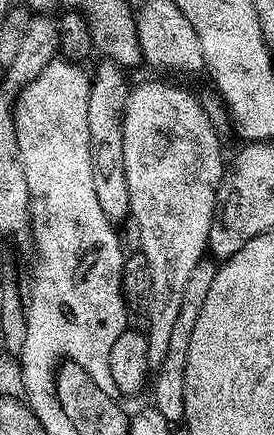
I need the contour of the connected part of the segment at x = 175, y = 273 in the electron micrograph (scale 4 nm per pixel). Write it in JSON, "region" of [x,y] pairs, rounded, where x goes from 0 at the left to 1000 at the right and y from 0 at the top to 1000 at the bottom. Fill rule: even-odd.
{"region":[[[533,186],[522,195],[493,193],[478,202],[467,228],[460,230],[460,253],[453,255],[453,402],[467,402],[467,457],[474,460],[474,499],[489,517],[504,524],[504,554],[518,561],[518,591],[547,607],[547,685],[533,692],[533,747],[526,745],[526,763],[533,768],[533,789],[540,793],[540,834],[551,851],[577,851],[599,834],[599,816],[613,816],[613,779],[628,772],[628,749],[642,743],[642,724],[657,724],[657,697],[672,697],[672,678],[679,676],[679,653],[686,641],[701,641],[701,623],[715,623],[715,614],[745,598],[759,582],[759,566],[752,552],[766,538],[766,524],[781,510],[781,487],[796,480],[796,432],[810,428],[810,411],[818,405],[818,379],[810,389],[810,324],[796,317],[799,299],[788,294],[777,278],[766,276],[766,267],[752,262],[752,253],[730,232],[715,232],[701,216],[686,214],[672,205],[642,205],[628,195],[588,195],[577,186]]]}

